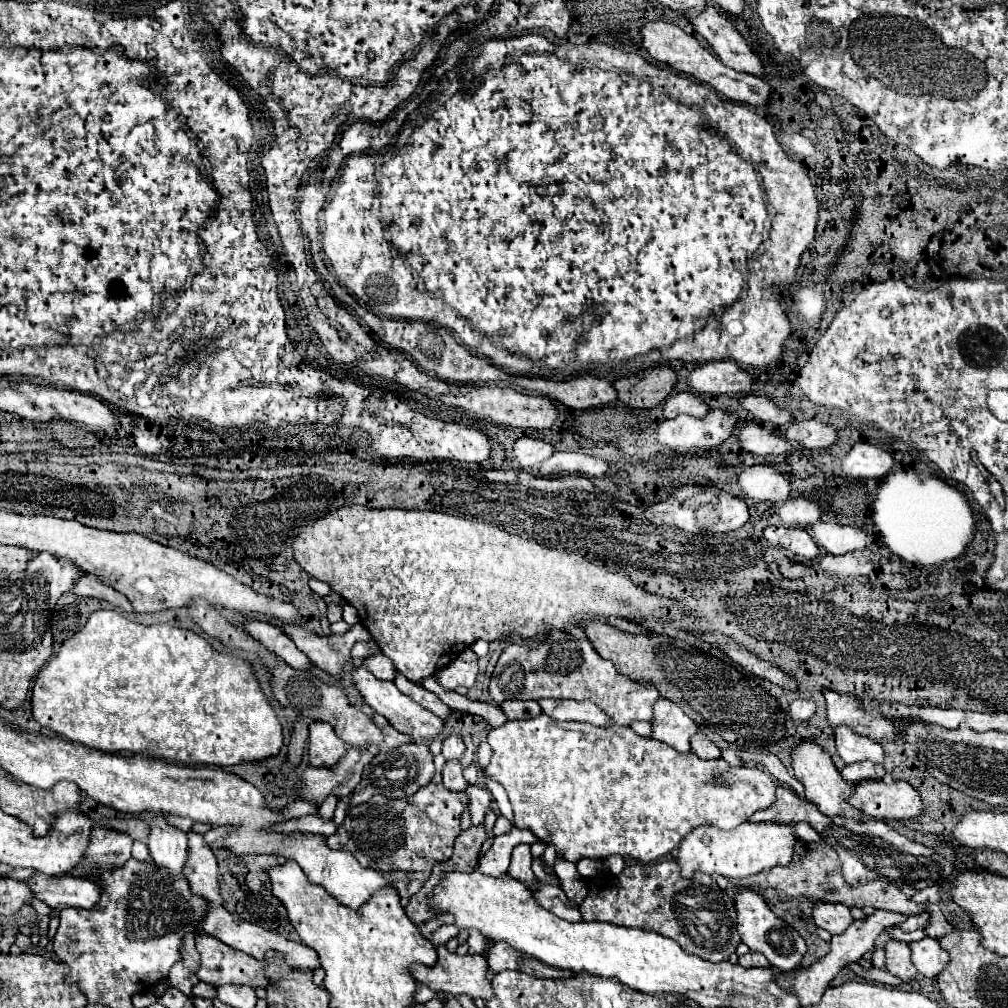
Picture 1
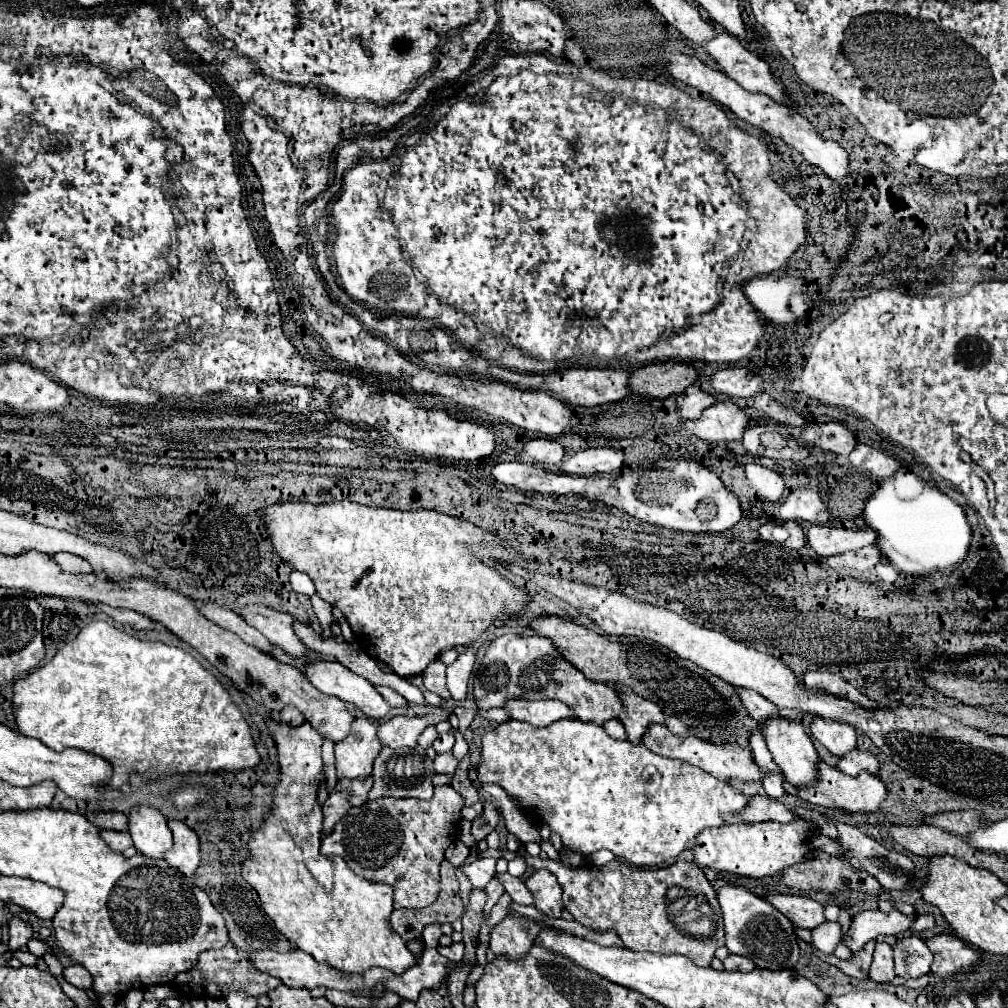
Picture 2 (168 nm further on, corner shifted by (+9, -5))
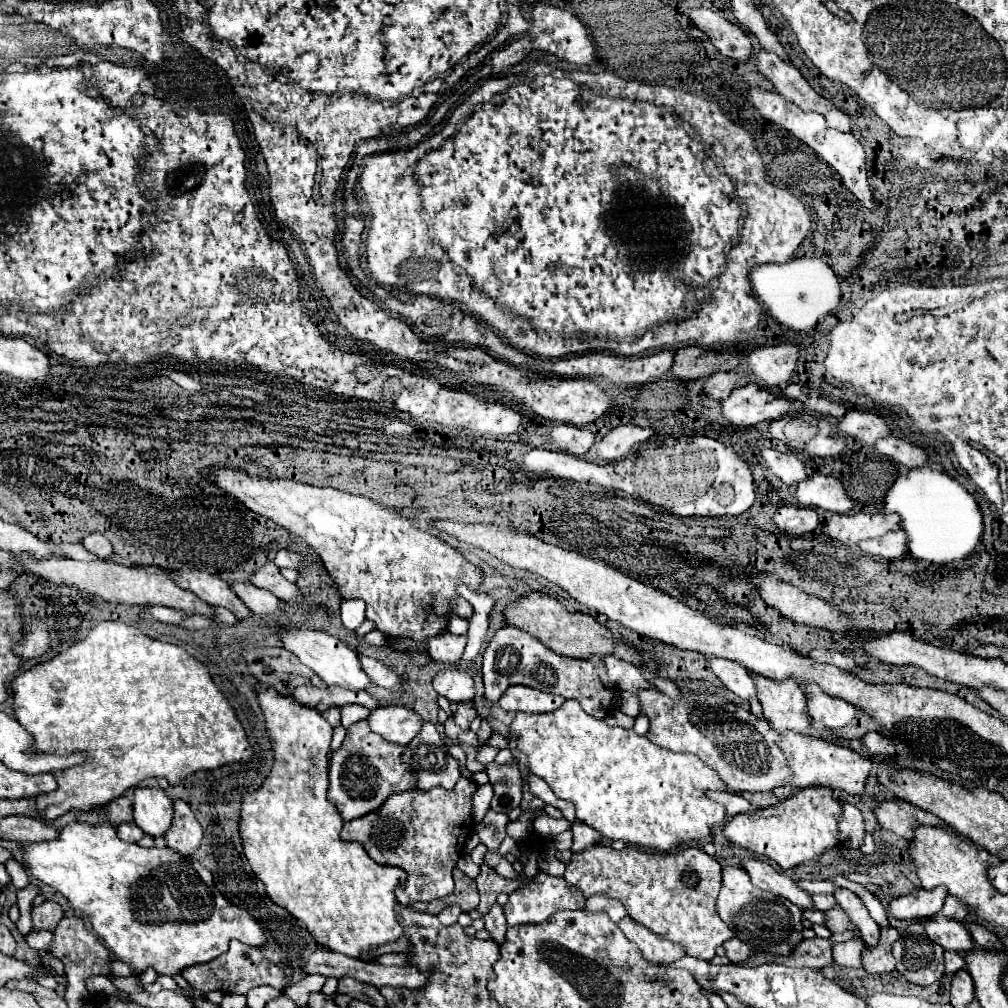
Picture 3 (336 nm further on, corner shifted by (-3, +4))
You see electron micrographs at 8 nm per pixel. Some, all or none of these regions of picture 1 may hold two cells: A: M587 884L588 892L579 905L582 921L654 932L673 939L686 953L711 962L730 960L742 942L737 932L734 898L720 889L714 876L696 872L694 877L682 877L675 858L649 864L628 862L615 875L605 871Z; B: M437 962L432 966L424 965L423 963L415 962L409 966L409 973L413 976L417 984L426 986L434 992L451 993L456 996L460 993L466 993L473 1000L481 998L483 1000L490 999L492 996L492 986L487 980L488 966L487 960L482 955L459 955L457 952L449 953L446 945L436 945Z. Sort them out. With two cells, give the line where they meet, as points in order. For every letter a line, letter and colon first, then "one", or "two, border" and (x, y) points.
A: one
B: one

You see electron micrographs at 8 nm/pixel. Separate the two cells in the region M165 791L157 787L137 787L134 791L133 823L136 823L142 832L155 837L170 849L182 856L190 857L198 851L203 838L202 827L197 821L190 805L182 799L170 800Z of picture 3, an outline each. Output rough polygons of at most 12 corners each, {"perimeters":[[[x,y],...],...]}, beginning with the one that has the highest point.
{"perimeters":[[[157,787],[134,791],[133,823],[163,841],[173,801]],[[174,800],[163,844],[190,857],[200,848],[202,827],[190,805]]]}

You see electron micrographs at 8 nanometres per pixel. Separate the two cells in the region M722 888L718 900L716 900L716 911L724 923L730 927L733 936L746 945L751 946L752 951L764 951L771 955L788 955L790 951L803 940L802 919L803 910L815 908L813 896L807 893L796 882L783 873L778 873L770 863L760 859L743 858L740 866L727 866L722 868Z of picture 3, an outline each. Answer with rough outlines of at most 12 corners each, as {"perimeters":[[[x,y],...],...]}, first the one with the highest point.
{"perimeters":[[[743,858],[740,866],[757,889],[784,897],[803,910],[812,894],[778,873],[766,860]],[[723,867],[720,919],[752,951],[788,955],[803,909]]]}

